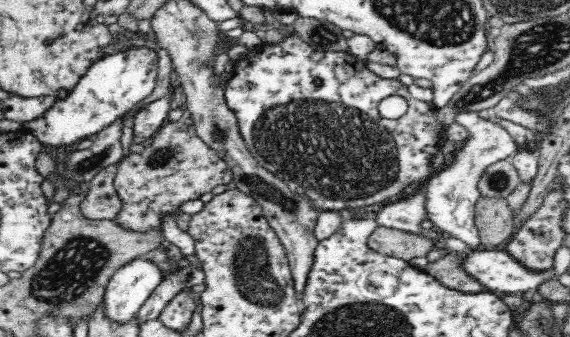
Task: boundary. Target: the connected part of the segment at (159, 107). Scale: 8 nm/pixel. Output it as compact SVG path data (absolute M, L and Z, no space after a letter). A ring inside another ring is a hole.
M171 94L150 102L134 116L134 142L137 144L151 138L167 122L171 110Z

